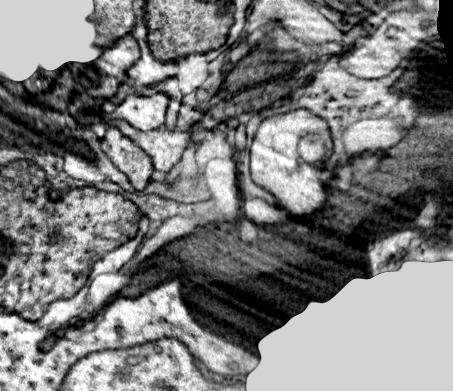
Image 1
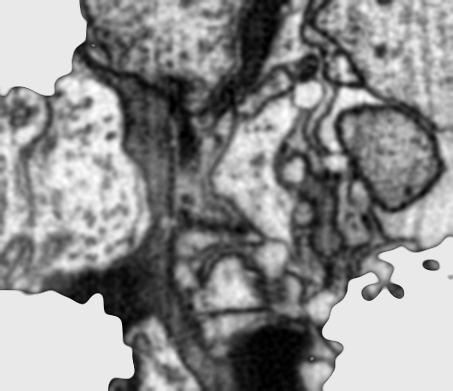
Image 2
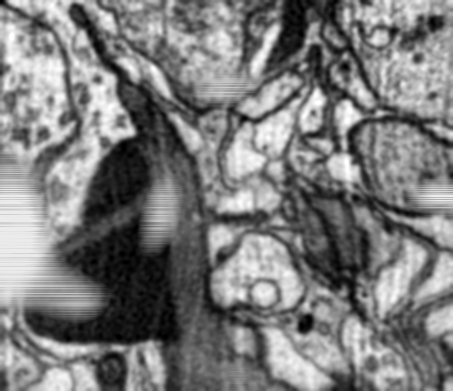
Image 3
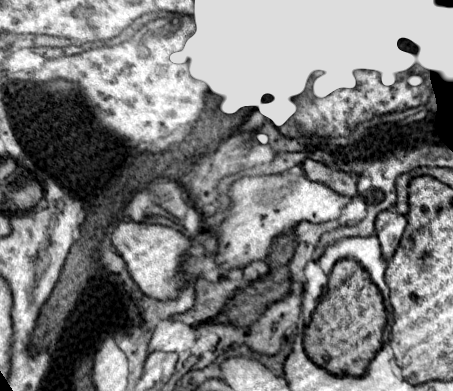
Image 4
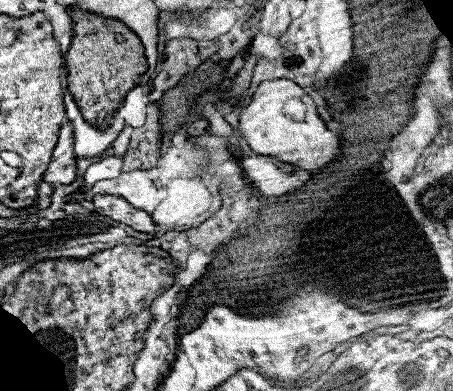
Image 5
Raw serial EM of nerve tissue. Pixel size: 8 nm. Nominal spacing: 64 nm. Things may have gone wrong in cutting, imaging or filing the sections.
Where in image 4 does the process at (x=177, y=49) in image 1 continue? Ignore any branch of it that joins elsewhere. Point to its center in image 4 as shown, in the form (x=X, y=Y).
(x=348, y=330)

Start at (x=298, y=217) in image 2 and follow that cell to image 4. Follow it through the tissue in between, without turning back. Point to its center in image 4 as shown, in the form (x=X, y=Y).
(x=256, y=271)

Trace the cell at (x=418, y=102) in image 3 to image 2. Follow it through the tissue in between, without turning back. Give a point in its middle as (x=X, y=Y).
(x=434, y=48)

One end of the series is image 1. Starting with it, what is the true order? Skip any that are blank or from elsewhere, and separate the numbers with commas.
1, 3, 5, 4, 2

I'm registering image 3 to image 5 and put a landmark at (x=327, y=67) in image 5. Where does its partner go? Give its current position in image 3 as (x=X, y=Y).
(x=281, y=350)

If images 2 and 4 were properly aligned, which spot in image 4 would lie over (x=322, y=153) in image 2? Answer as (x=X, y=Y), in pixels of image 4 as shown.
(x=311, y=255)

